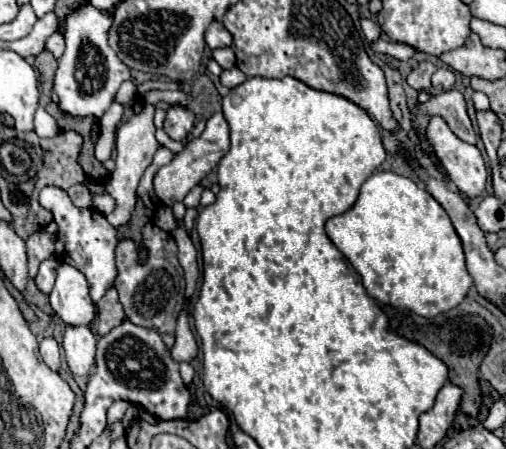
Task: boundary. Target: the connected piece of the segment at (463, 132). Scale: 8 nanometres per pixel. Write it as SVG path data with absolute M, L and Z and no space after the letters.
M447 90L447 92L439 92L435 96L431 96L429 102L419 104L415 108L415 126L419 130L419 134L423 134L423 122L427 122L433 114L439 114L445 118L445 122L449 124L449 128L453 130L453 134L457 134L463 142L475 144L475 130L471 126L471 120L467 116L467 104L465 98L459 90Z

